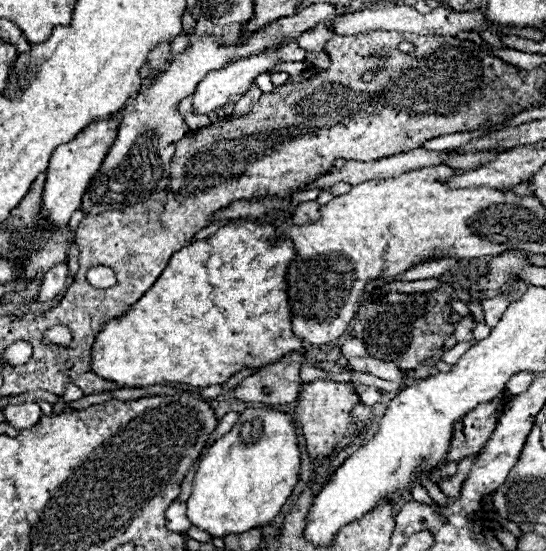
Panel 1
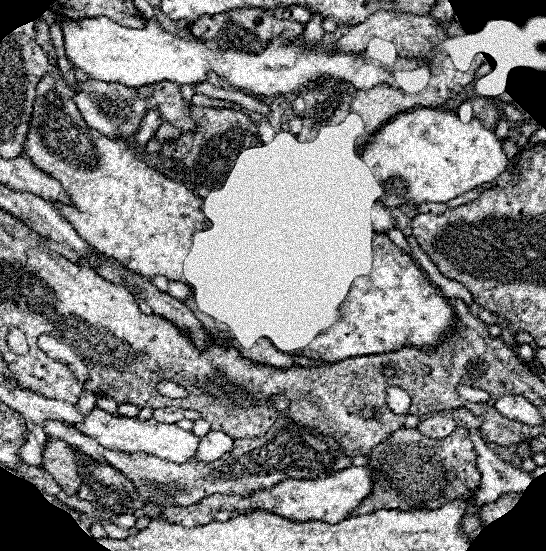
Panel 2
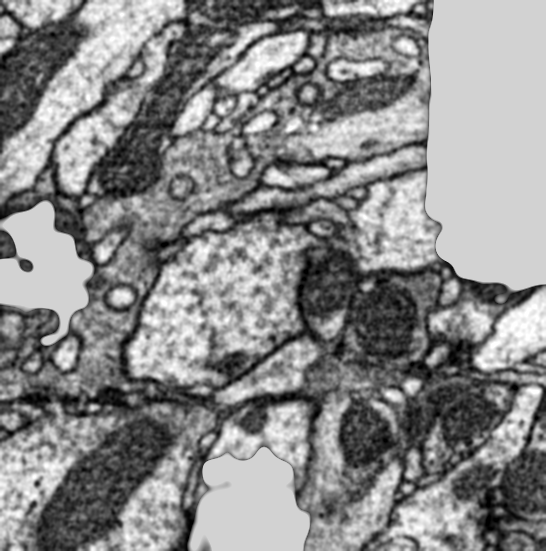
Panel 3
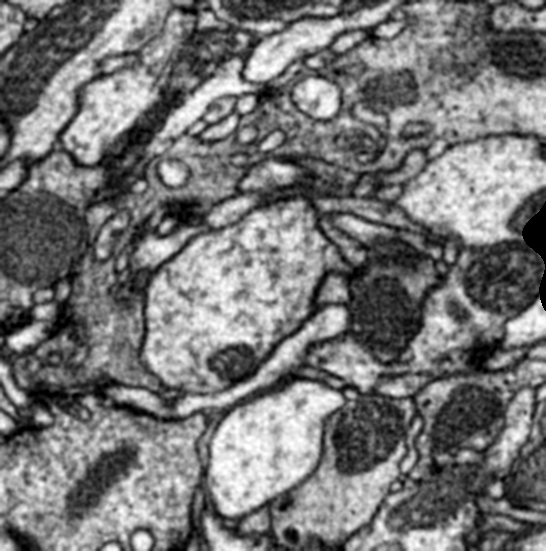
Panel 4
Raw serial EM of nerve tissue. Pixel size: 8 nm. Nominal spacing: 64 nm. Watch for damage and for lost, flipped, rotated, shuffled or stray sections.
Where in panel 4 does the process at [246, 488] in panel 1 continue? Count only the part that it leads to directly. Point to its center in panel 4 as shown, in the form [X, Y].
[265, 448]

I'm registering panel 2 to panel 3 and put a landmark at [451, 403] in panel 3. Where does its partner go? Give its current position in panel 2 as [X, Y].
[240, 59]

